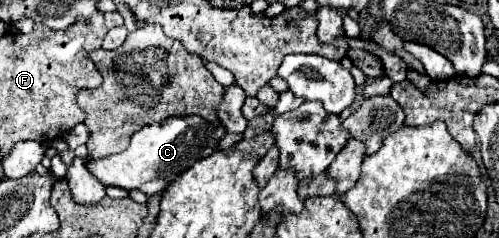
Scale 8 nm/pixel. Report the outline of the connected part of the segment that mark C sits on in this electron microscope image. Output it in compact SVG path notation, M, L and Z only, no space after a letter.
M172 116L162 124L150 124L138 130L132 136L130 146L120 152L98 160L88 160L86 168L104 184L104 186L118 186L126 190L140 190L146 196L162 194L170 182L176 180L184 170L188 170L196 160L210 156L216 148L220 138L224 138L224 128L214 128L202 116Z

